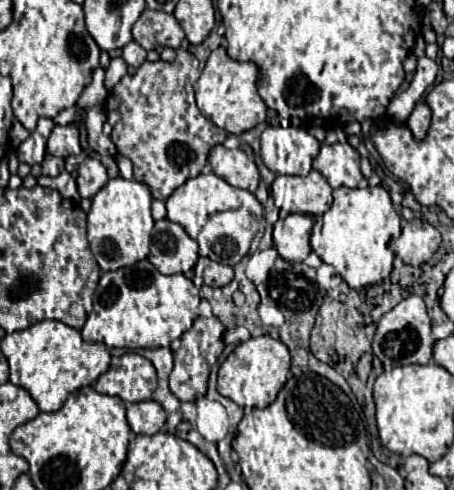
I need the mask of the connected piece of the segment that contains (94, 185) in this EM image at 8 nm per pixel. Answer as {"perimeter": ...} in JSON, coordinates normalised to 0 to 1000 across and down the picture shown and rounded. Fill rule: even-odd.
{"perimeter":[[[189,322],[176,339],[172,339],[172,396],[181,404],[203,404],[211,396],[211,388],[225,388],[238,376],[238,351],[233,339],[216,327],[216,322]]]}

